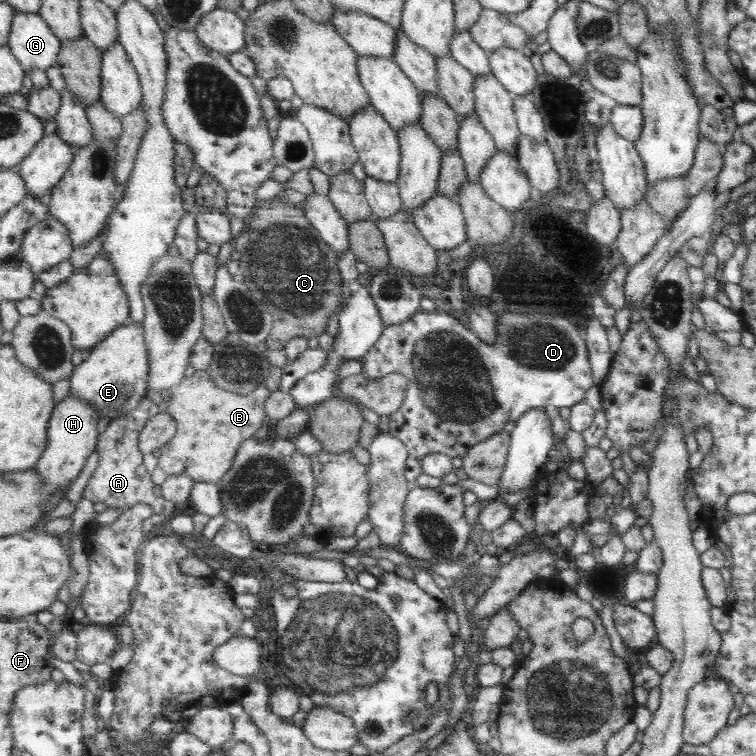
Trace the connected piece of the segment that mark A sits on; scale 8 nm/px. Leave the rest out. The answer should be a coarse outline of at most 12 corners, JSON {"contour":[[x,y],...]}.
{"contour":[[145,398],[98,436],[83,497],[108,508],[146,502],[169,516],[143,465],[141,431],[162,405]]}

